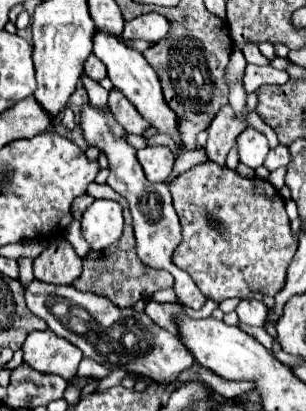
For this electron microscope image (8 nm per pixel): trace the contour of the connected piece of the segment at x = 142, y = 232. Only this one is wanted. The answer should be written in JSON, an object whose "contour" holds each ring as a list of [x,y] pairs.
{"contour":[[[90,102],[80,106],[80,120],[78,120],[80,128],[82,128],[82,136],[86,140],[88,146],[96,146],[102,154],[106,154],[108,158],[108,180],[106,184],[118,192],[120,196],[124,196],[128,200],[132,218],[134,218],[134,234],[136,234],[136,250],[138,250],[138,258],[150,266],[150,268],[158,268],[158,270],[166,270],[174,276],[176,284],[174,290],[180,298],[180,302],[186,308],[200,308],[206,302],[206,296],[202,296],[202,292],[198,292],[198,286],[192,282],[192,278],[180,270],[176,264],[172,264],[170,254],[174,252],[174,248],[178,246],[178,240],[182,240],[182,228],[178,224],[178,216],[172,208],[172,196],[166,184],[150,184],[142,172],[142,166],[136,158],[136,150],[126,142],[126,130],[114,120],[112,112],[106,108],[96,108]]]}

